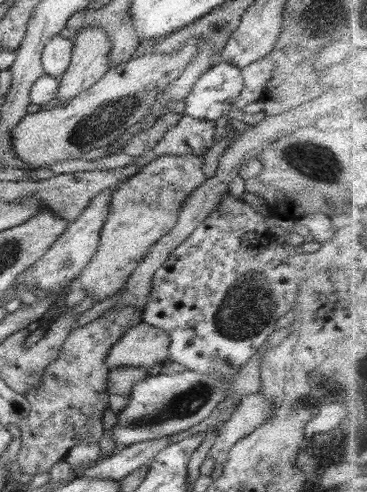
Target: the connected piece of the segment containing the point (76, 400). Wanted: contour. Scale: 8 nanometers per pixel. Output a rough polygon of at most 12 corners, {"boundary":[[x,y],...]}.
{"boundary":[[135,306],[70,332],[24,396],[18,472],[98,444],[109,350],[141,324]]}

